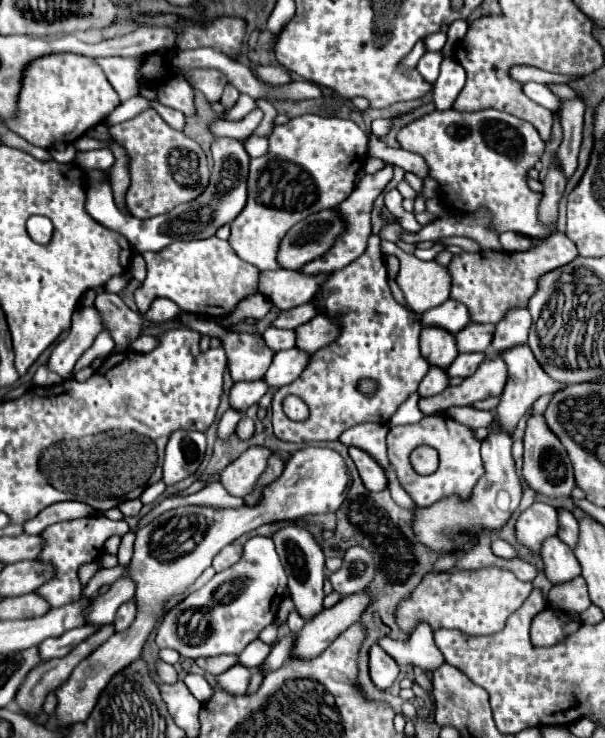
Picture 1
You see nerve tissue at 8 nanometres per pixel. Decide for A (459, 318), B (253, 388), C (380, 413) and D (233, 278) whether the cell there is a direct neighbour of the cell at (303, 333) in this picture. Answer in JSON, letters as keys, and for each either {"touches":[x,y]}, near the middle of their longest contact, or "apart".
{"A":"apart","B":"apart","C":{"touches":[335,326]},"D":"apart"}

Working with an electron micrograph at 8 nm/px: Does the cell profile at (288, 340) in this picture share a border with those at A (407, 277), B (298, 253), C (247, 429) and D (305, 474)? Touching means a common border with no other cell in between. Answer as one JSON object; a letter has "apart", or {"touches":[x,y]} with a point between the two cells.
{"A":"apart","B":"apart","C":"apart","D":"apart"}

